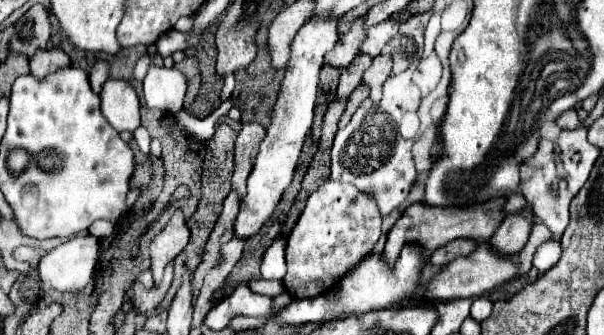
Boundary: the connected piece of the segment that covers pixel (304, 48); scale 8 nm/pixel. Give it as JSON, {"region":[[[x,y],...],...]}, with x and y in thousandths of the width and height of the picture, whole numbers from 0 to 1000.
{"region":[[[526,48],[526,60],[507,60],[507,72],[493,90],[487,131],[483,131],[483,167],[474,203],[474,227],[467,239],[467,263],[450,334],[450,364],[444,382],[440,412],[430,430],[430,454],[421,484],[421,507],[411,531],[411,573],[401,591],[397,633],[387,651],[387,710],[411,716],[421,699],[430,693],[437,663],[454,639],[457,615],[467,597],[470,567],[480,555],[487,507],[493,496],[493,472],[503,436],[503,412],[517,376],[520,352],[520,316],[526,287],[526,245],[530,245],[530,209],[536,197],[536,161],[553,143],[560,125],[560,60],[550,48]]]}

